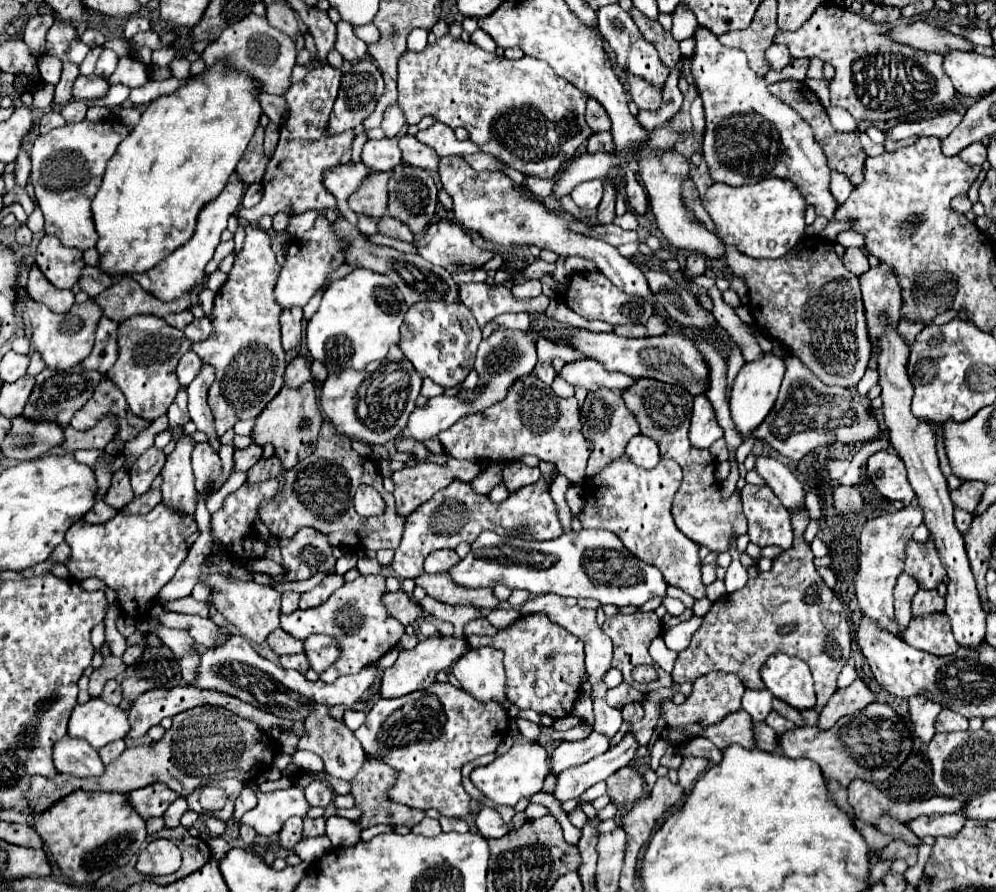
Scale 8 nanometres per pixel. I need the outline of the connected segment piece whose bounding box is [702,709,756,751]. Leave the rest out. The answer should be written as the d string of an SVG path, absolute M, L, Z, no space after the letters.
M738 711L732 713L730 717L726 717L726 721L720 721L718 725L712 725L710 729L706 729L706 733L702 733L702 737L710 739L720 751L740 743L746 749L754 749L756 747L756 739L754 739L754 721L746 711Z

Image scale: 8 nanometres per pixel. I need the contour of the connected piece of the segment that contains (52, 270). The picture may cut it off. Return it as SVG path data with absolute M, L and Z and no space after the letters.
M44 235L36 249L36 263L58 289L72 289L86 267L80 249L64 247L58 237Z

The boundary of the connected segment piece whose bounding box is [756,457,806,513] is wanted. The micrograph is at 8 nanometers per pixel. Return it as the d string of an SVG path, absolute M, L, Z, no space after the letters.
M758 457L756 471L766 481L766 485L772 487L772 491L778 495L786 511L798 513L806 509L802 483L792 475L792 471L786 465L782 465L778 459L772 457Z

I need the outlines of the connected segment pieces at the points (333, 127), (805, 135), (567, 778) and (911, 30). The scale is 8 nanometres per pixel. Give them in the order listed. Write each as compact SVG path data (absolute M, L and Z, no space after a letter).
M356 61L344 67L328 131L342 133L360 125L374 111L382 91L382 73L372 61Z
M698 27L694 39L696 51L692 55L692 77L706 111L704 161L712 181L740 187L766 177L788 179L798 185L804 199L816 209L816 215L832 221L838 203L828 189L830 169L824 151L816 143L810 125L792 107L768 91L768 83L776 81L778 75L774 71L764 77L754 73L748 67L746 53L724 47L708 29Z
M624 735L622 743L610 747L606 753L590 759L584 765L564 769L562 773L558 773L558 785L554 797L558 797L558 801L578 799L588 787L592 787L598 781L604 781L606 777L628 765L634 759L636 747L638 743L634 735Z
M914 21L910 25L898 25L892 31L892 39L904 45L912 45L914 49L934 51L934 53L950 53L950 51L974 51L974 43L966 37L952 35L946 29L932 27L924 21Z

